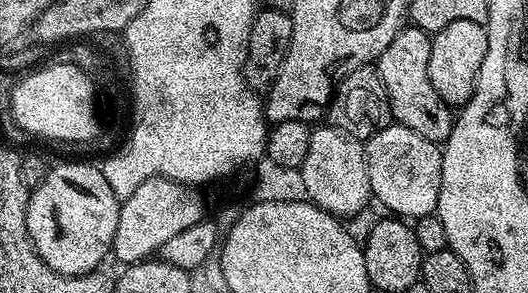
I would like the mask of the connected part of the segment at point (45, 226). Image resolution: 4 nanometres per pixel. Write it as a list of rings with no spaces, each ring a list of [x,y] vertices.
[[[68,161],[65,165],[53,164],[46,179],[36,189],[31,190],[26,211],[26,227],[38,255],[51,269],[67,277],[77,277],[99,270],[104,256],[109,256],[114,231],[118,231],[121,198],[110,191],[106,175],[99,164],[87,165],[84,161]]]

